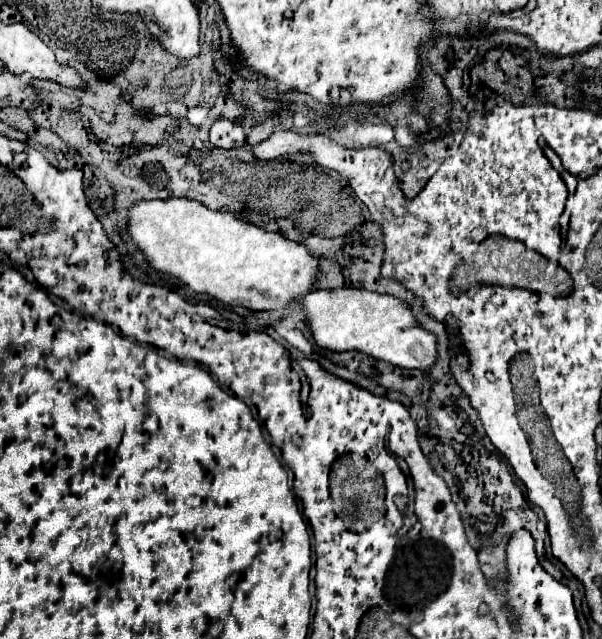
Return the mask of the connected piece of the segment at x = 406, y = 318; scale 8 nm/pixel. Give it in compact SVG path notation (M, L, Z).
M313 290L301 300L313 342L331 352L363 352L397 368L429 368L435 362L435 336L415 324L407 302L369 290Z

